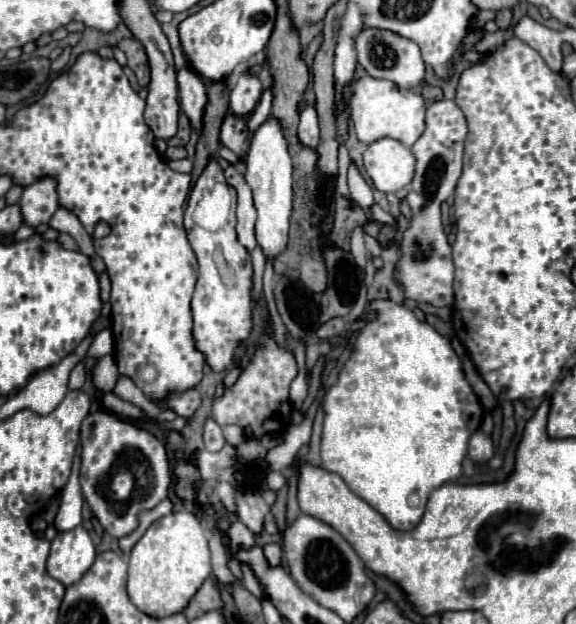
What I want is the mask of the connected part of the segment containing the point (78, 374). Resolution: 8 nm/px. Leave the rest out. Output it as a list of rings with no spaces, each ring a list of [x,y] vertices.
[[[83,362],[81,364],[77,364],[75,368],[73,368],[73,372],[71,372],[71,380],[69,380],[69,388],[71,390],[77,390],[77,388],[81,388],[83,386],[83,382],[86,382],[88,374],[83,368]]]

